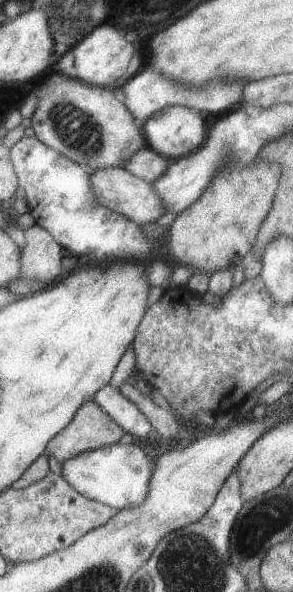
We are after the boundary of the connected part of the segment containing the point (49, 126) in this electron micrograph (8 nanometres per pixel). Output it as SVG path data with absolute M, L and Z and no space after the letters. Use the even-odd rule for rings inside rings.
M55 72L36 92L38 100L30 118L34 136L89 172L106 167L120 167L132 153L146 147L142 130L136 127L135 118L112 87L89 85L78 78L73 79Z

